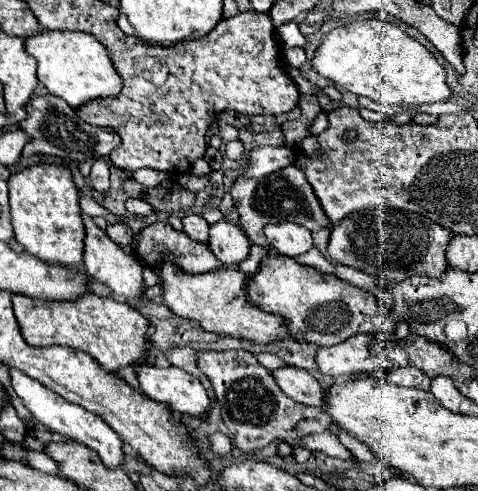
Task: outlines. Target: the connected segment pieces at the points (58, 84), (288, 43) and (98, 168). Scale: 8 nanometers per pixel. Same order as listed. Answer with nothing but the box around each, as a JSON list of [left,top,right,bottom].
[[25,32,123,108],[275,24,307,48],[89,158,109,192]]

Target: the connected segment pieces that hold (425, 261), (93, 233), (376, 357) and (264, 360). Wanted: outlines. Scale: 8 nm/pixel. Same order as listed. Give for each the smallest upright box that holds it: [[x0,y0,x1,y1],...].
[[327,208,453,282],[83,214,143,300],[315,334,393,378],[255,354,285,370]]

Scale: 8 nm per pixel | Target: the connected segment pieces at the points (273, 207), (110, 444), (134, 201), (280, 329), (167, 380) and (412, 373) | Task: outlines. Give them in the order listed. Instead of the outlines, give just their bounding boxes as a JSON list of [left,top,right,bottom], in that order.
[[231,164,329,244],[11,370,125,470],[125,198,155,216],[157,264,289,344],[135,364,209,416],[387,366,431,392]]

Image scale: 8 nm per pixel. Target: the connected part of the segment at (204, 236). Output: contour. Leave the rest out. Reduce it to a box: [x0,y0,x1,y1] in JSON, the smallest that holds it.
[181,214,209,244]

